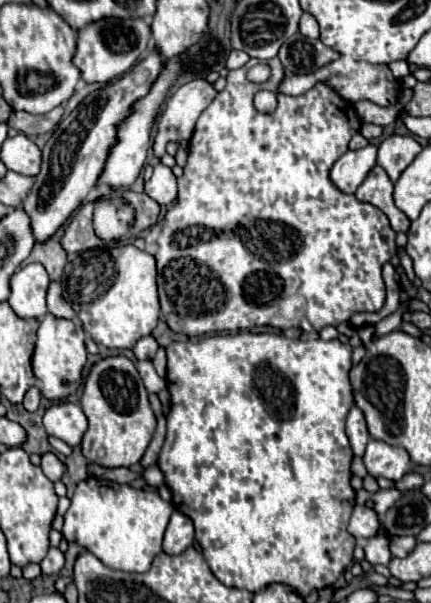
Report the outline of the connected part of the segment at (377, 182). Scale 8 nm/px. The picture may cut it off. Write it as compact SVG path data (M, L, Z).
M373 166L367 178L361 182L361 186L355 192L357 200L369 202L377 206L387 218L395 232L407 232L409 218L395 206L393 202L393 182L389 180L387 172L383 172L381 166Z

